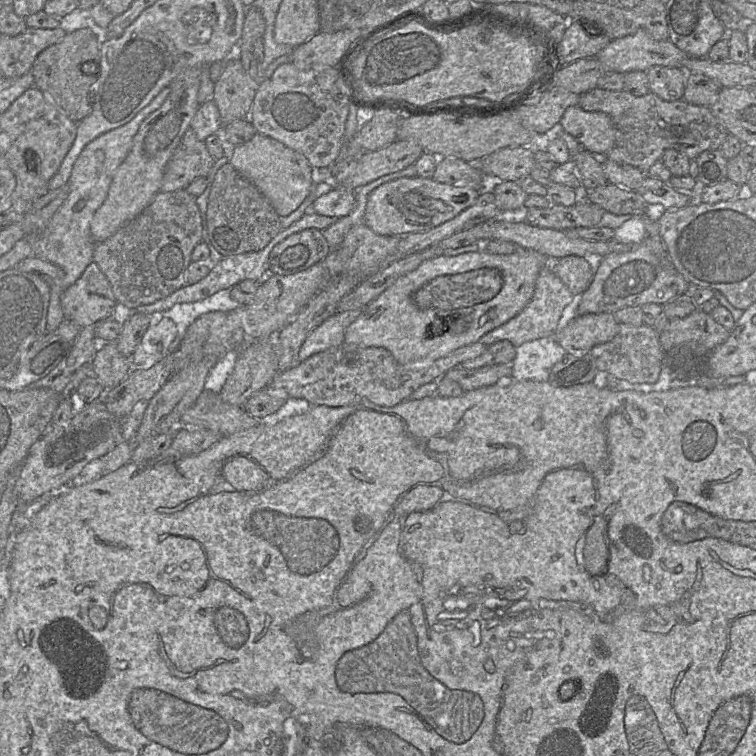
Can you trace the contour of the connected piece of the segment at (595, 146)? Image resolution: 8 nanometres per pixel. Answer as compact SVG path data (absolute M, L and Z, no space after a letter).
M579 105L568 107L560 121L562 129L573 136L583 149L598 157L606 157L615 141L615 127L604 112L589 112Z

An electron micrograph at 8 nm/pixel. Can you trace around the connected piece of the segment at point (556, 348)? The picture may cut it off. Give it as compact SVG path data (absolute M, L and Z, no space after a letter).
M554 335L525 342L516 348L510 379L547 381L552 367L565 354L566 350L556 341Z

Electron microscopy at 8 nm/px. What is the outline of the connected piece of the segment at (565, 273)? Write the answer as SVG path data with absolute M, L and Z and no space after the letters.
M569 255L552 261L552 270L572 294L579 297L593 279L594 263L589 258Z

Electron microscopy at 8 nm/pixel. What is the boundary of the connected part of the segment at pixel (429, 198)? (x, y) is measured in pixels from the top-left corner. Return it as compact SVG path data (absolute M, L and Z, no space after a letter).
M403 177L373 190L367 201L364 223L380 235L407 235L426 232L453 219L471 206L480 192L466 185L440 183L432 178Z

